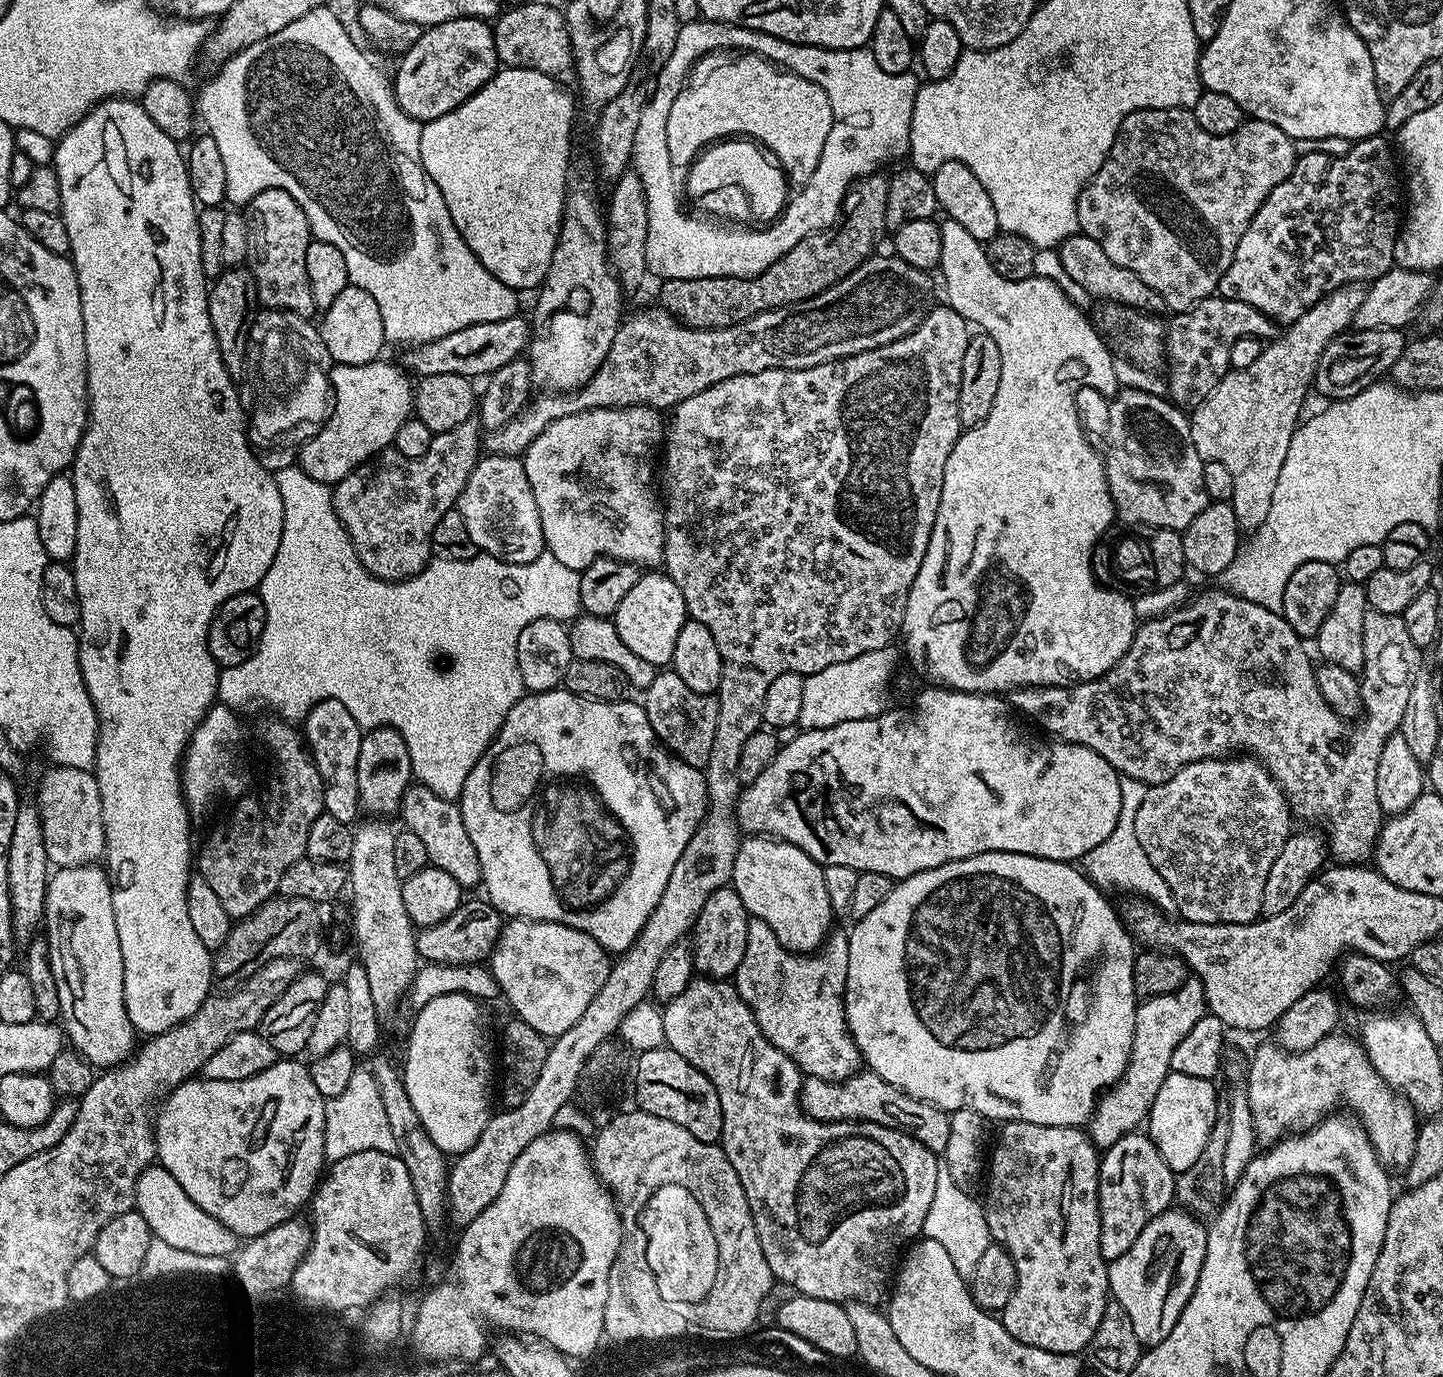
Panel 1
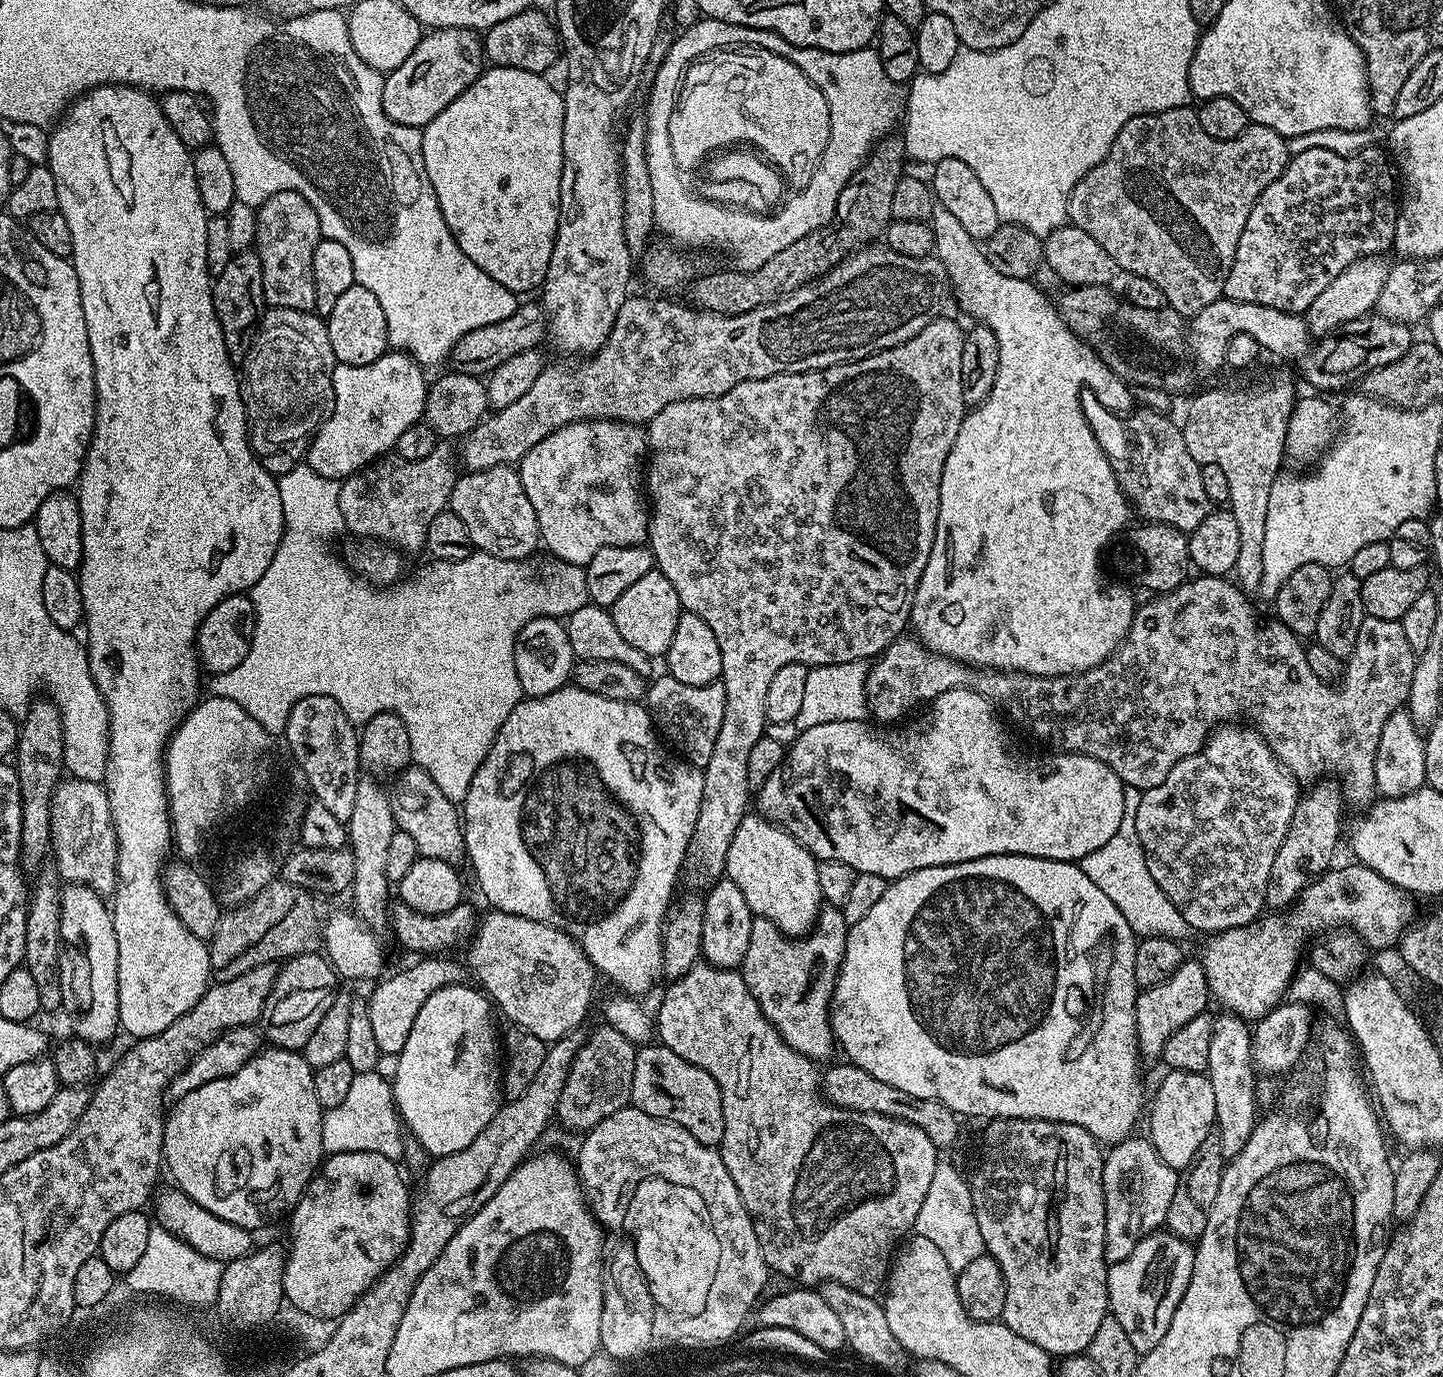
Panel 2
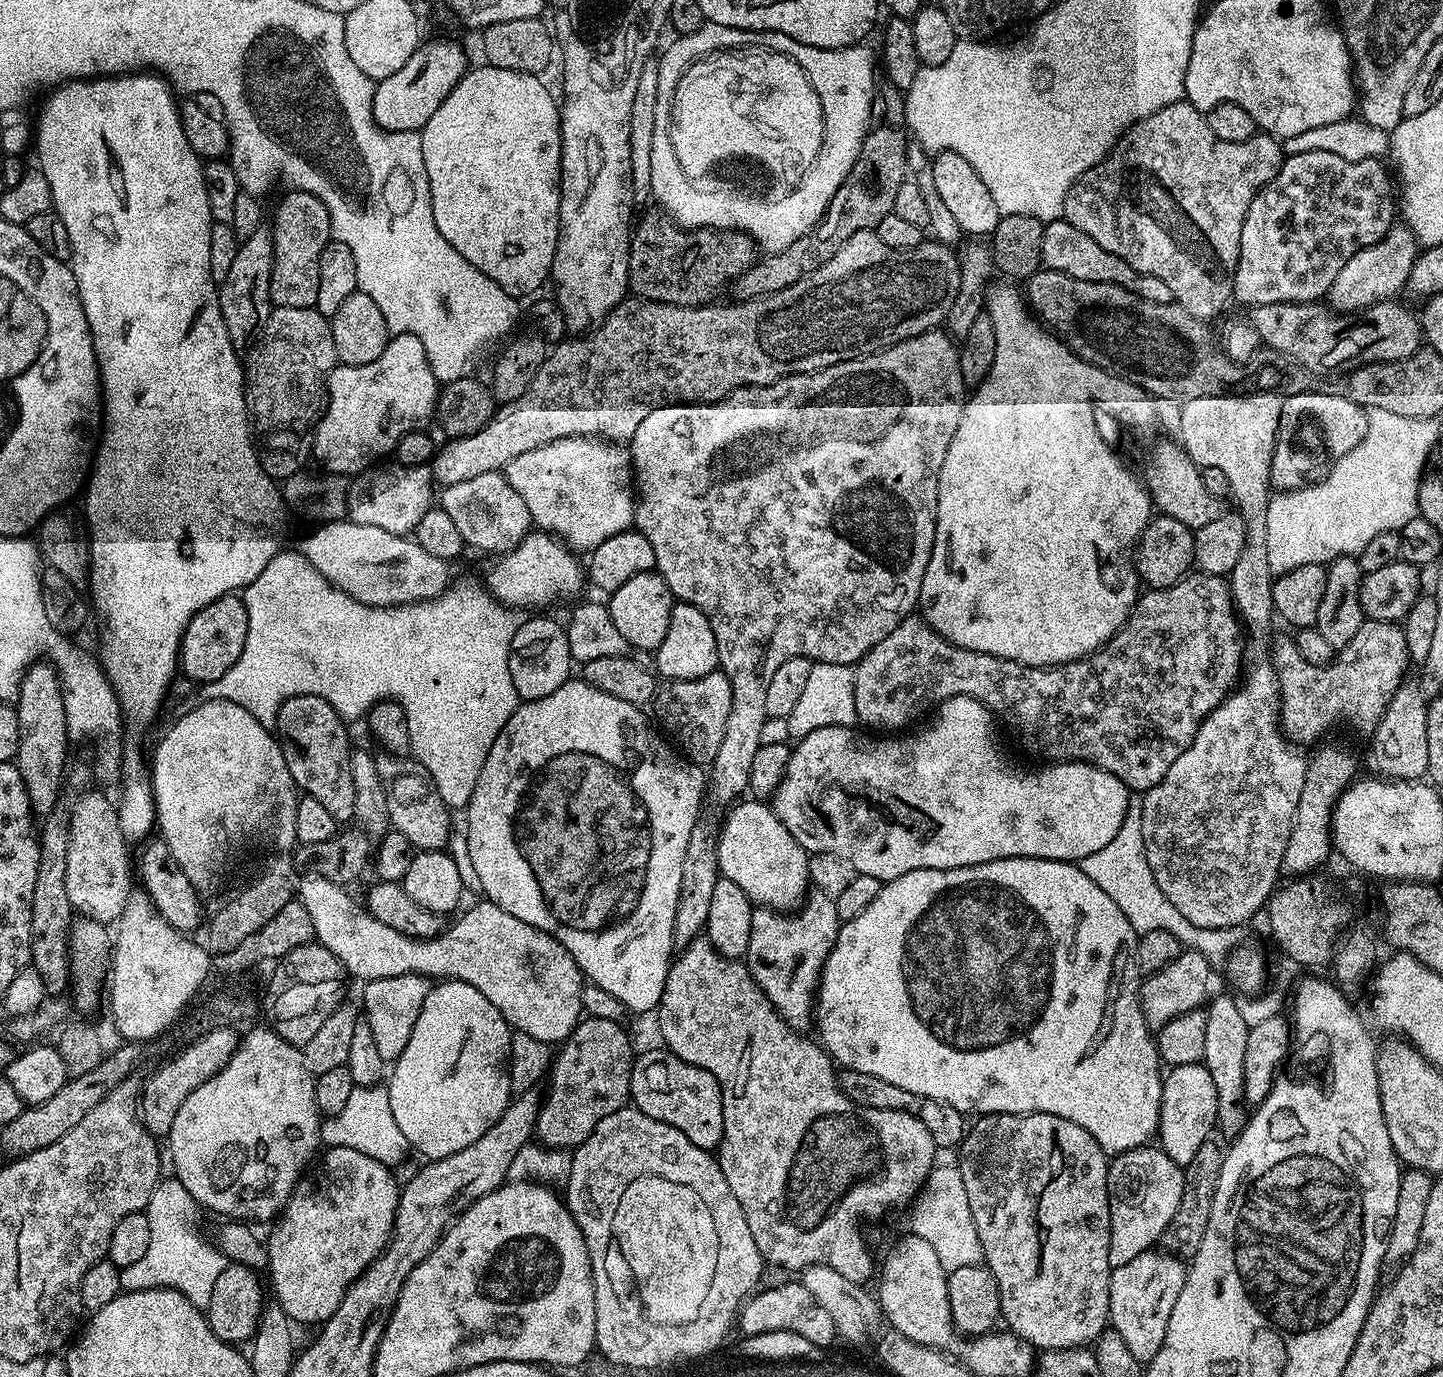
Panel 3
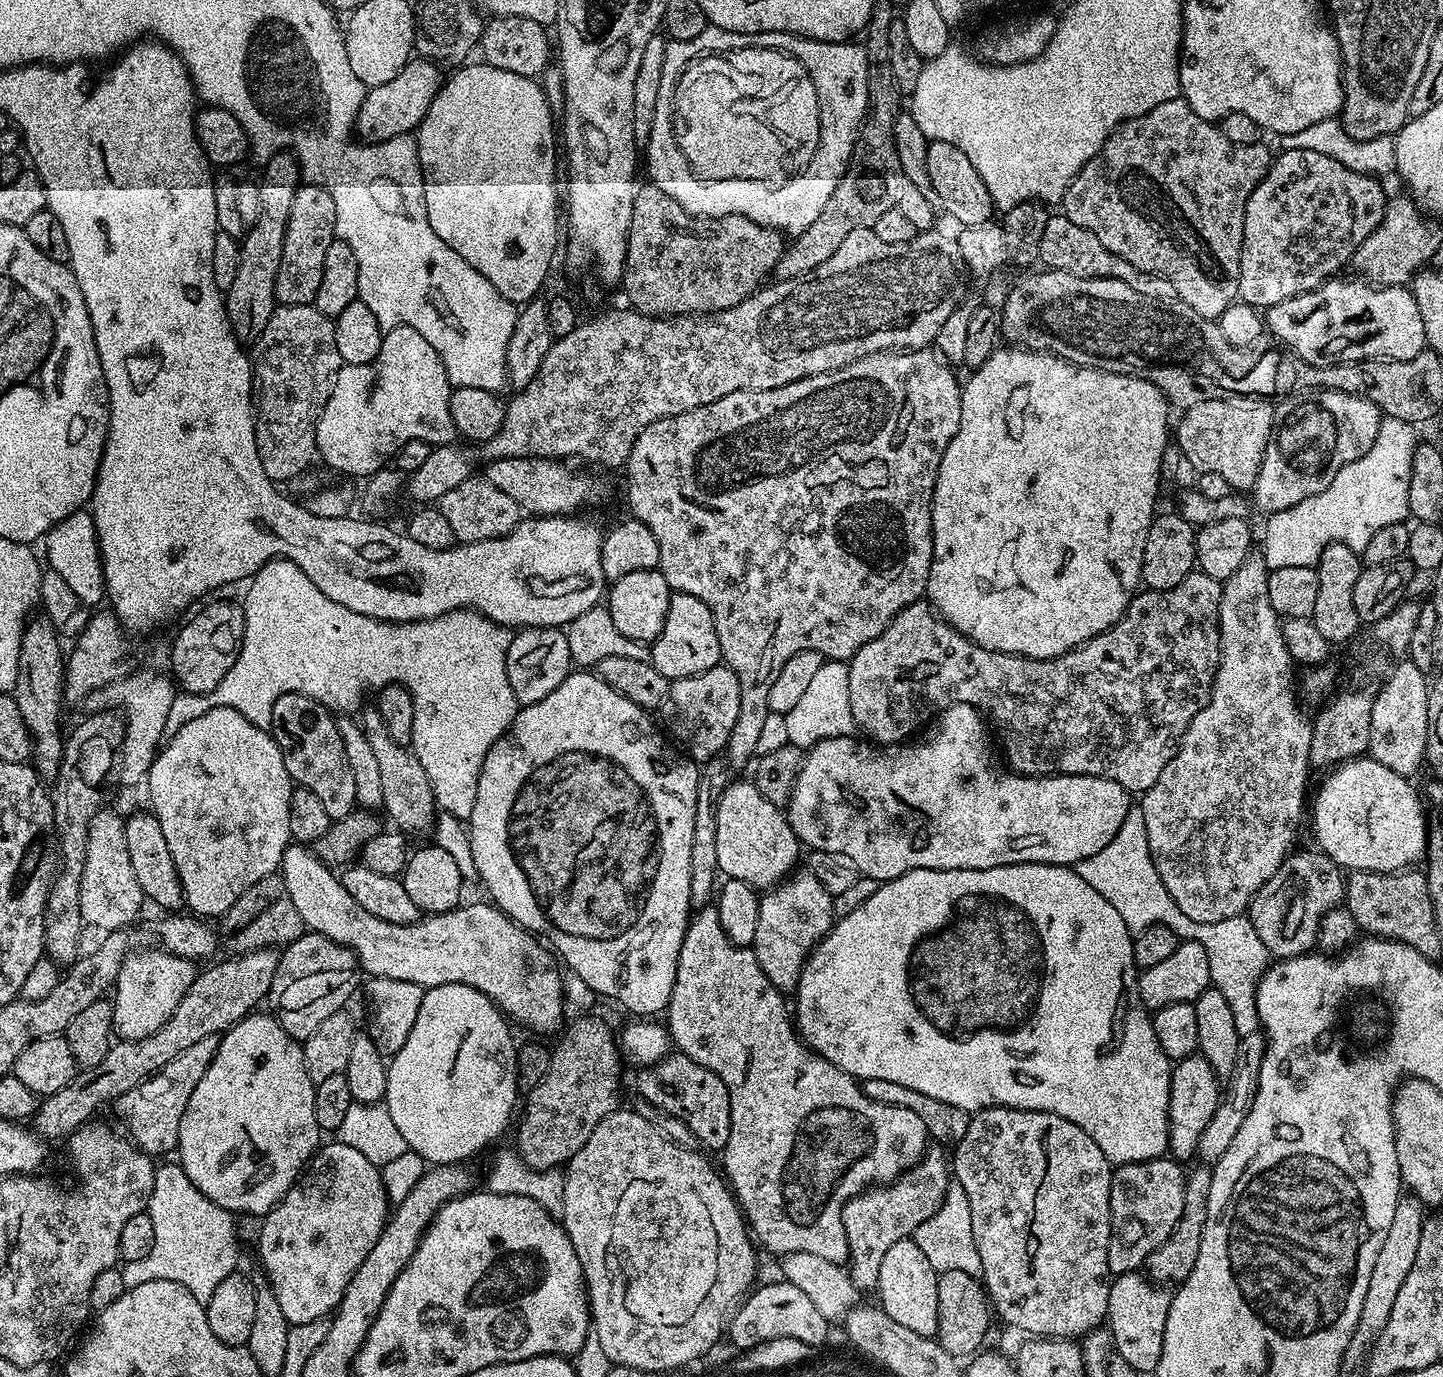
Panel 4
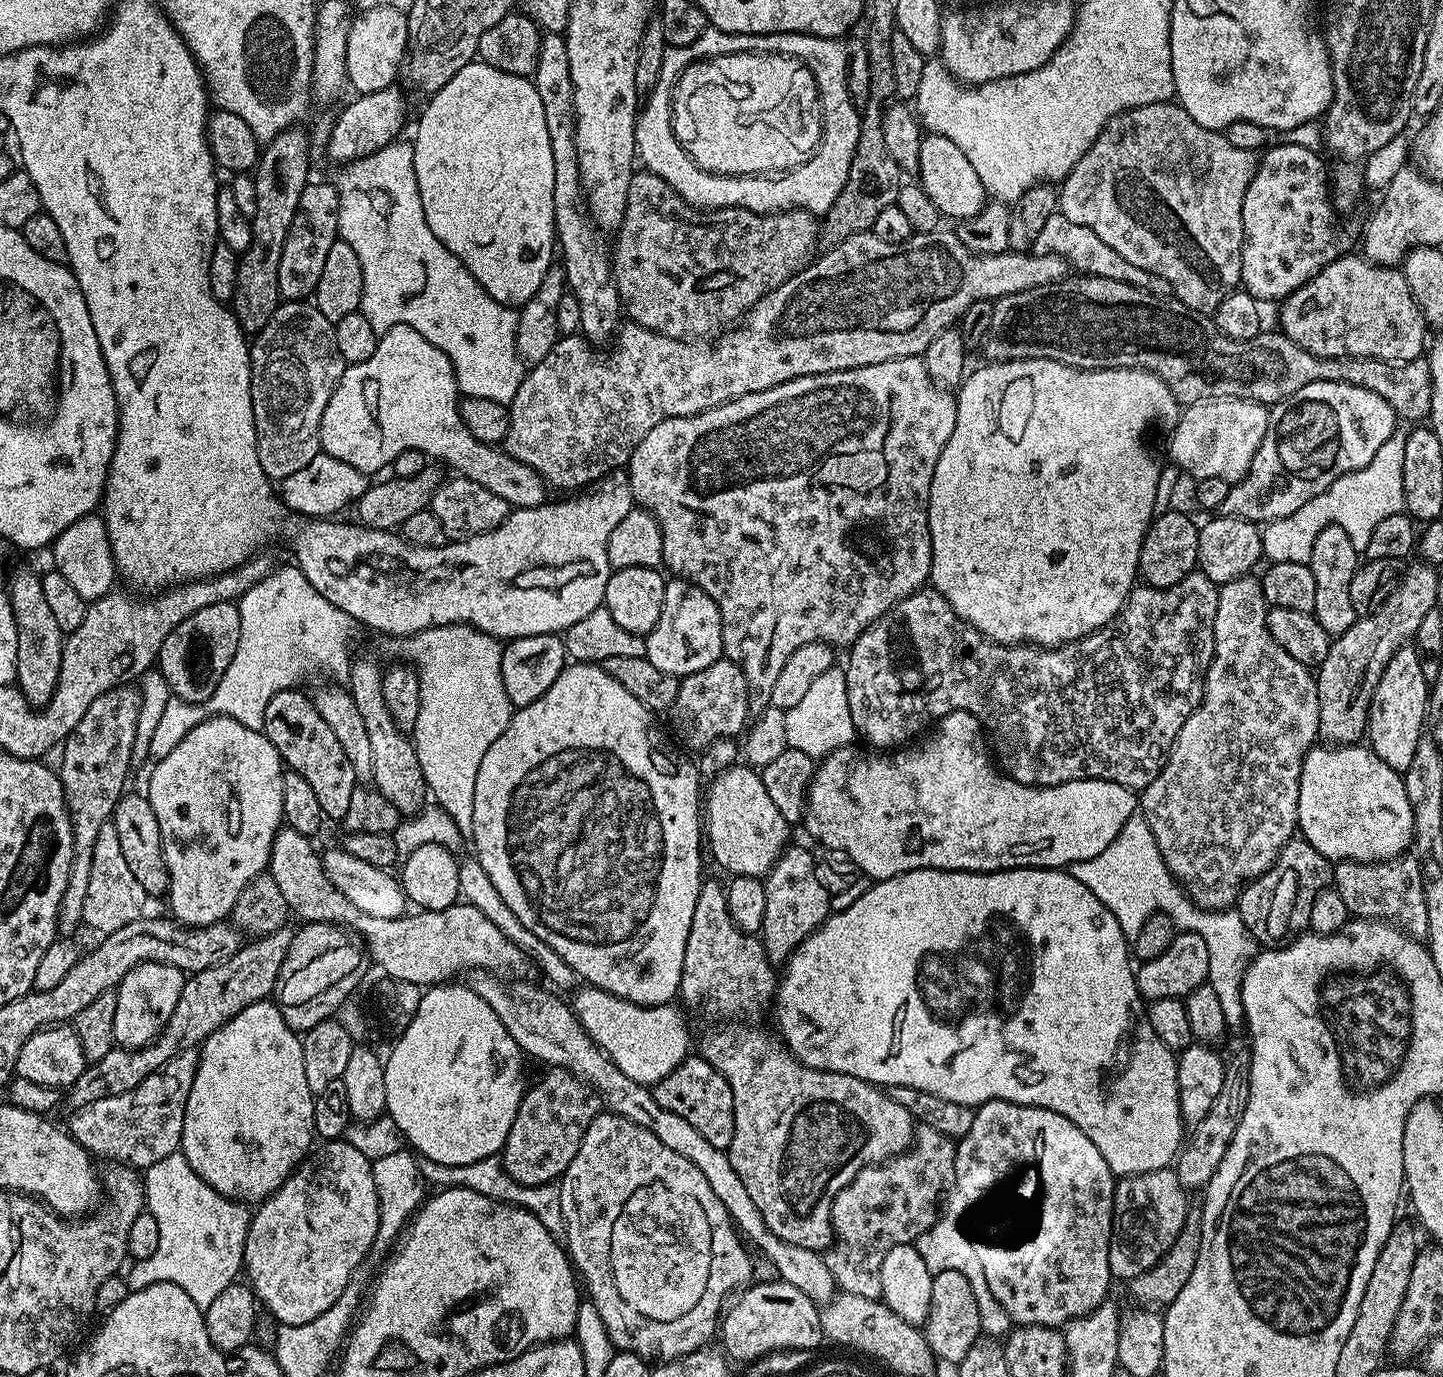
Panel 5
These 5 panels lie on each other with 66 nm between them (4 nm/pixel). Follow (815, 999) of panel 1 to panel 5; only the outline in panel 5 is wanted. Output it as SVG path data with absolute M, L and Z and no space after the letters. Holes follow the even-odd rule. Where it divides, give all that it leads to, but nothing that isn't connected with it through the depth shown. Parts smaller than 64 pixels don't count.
M807 847L785 848L772 864L767 876L763 877L763 882L766 890L766 918L762 929L762 943L768 961L773 966L780 966L815 928L828 919L832 912L832 902L826 886L818 882L814 858Z

